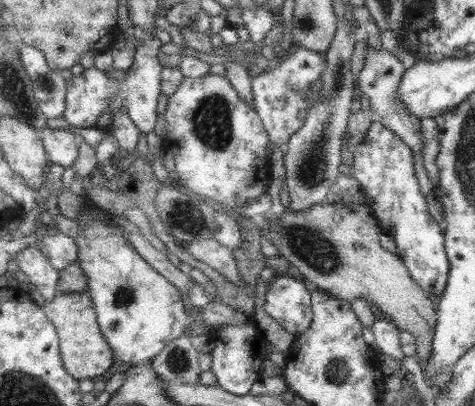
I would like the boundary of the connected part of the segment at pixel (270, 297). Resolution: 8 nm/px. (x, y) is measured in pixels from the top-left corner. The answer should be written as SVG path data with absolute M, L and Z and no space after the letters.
M277 275L267 284L264 310L294 336L304 332L312 322L311 296L304 281Z

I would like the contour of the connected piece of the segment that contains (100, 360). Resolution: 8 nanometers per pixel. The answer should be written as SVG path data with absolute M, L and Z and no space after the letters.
M88 291L61 292L54 301L46 303L44 307L58 327L64 362L74 377L80 380L92 379L114 368L118 355L101 329L96 301Z

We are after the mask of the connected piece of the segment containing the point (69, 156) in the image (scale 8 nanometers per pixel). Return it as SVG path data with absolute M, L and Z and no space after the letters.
M46 127L41 130L43 142L47 148L52 164L59 164L66 168L72 168L80 157L77 135L68 129L54 129Z

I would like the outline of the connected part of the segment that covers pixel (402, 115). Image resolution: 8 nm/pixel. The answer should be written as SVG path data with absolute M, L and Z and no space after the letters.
M366 44L366 60L362 71L358 74L358 88L370 99L371 108L378 115L378 125L392 129L393 132L414 152L422 154L424 150L424 136L422 136L421 120L411 116L397 104L396 92L405 72L404 66L392 52L381 48L377 50Z

